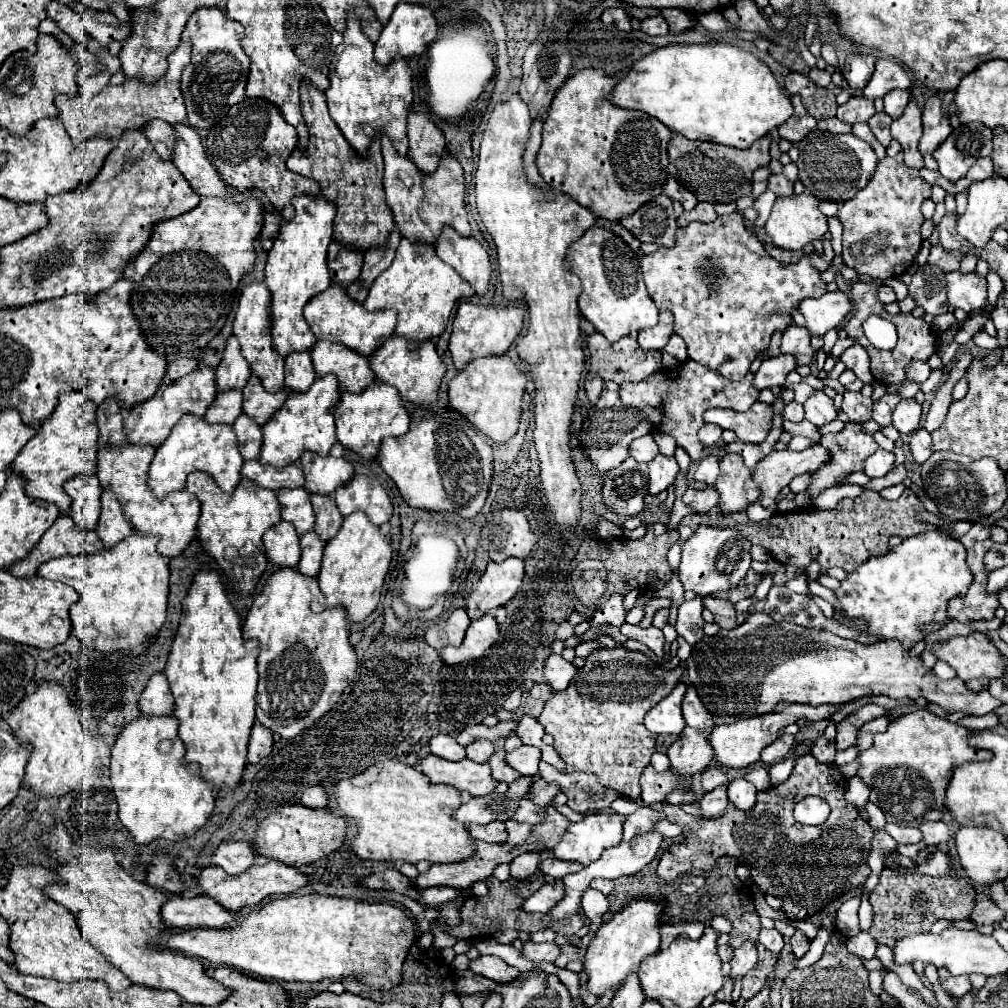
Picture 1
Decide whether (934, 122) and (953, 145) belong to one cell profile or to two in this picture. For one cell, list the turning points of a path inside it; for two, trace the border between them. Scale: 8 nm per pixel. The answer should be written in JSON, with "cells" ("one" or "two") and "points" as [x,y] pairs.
{"cells":"two","points":[[933,154],[933,151],[936,151],[939,145],[951,135],[953,129]]}

